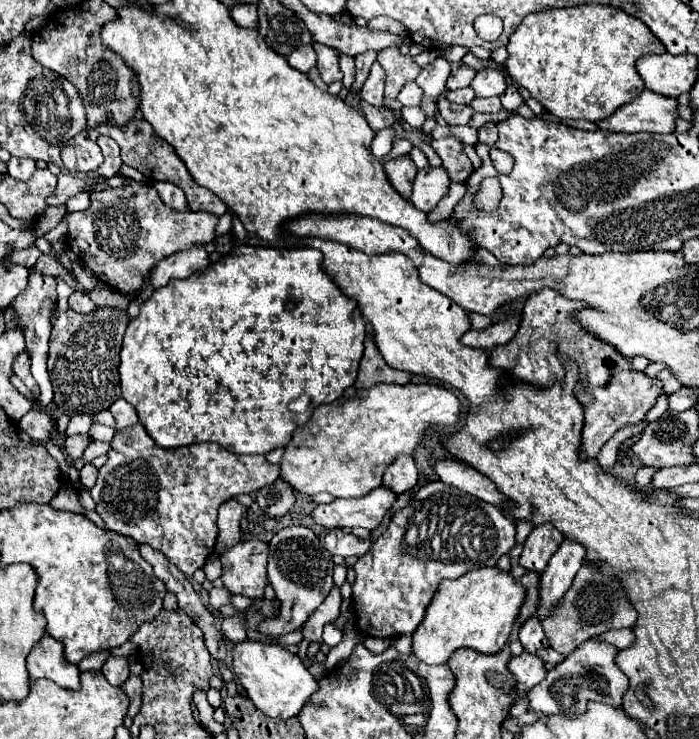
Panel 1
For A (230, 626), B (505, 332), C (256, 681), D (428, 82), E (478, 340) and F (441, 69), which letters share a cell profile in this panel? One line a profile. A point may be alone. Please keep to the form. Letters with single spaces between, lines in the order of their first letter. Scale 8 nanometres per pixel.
A
B E
C
D F

